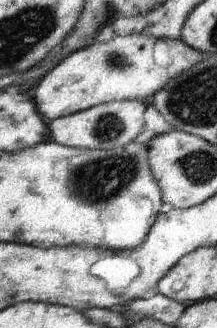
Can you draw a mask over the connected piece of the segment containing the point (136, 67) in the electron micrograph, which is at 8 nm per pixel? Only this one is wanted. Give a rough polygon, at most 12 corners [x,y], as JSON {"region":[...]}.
{"region":[[116,36],[64,57],[30,91],[51,121],[110,101],[146,102],[200,63],[181,38]]}

